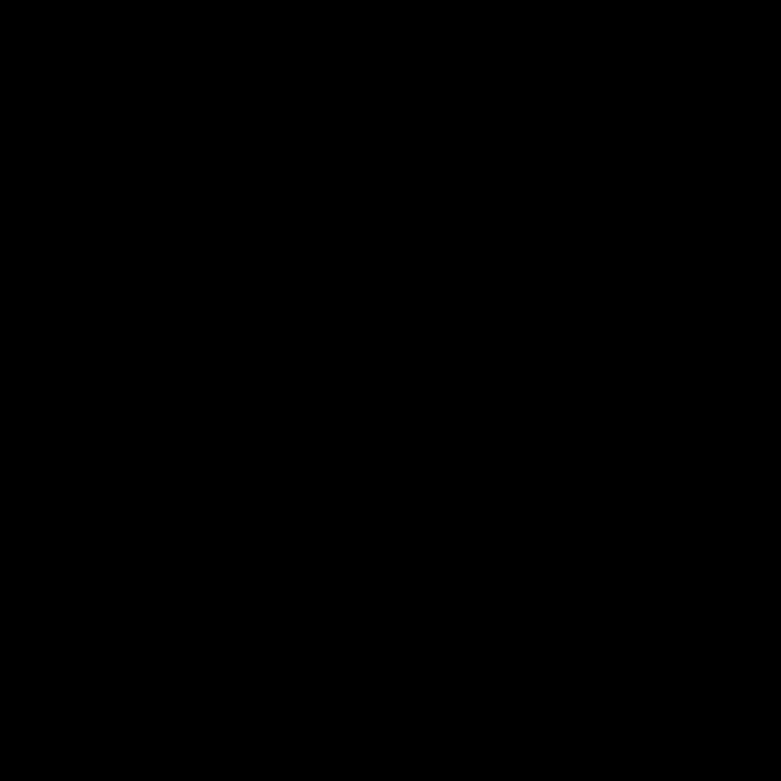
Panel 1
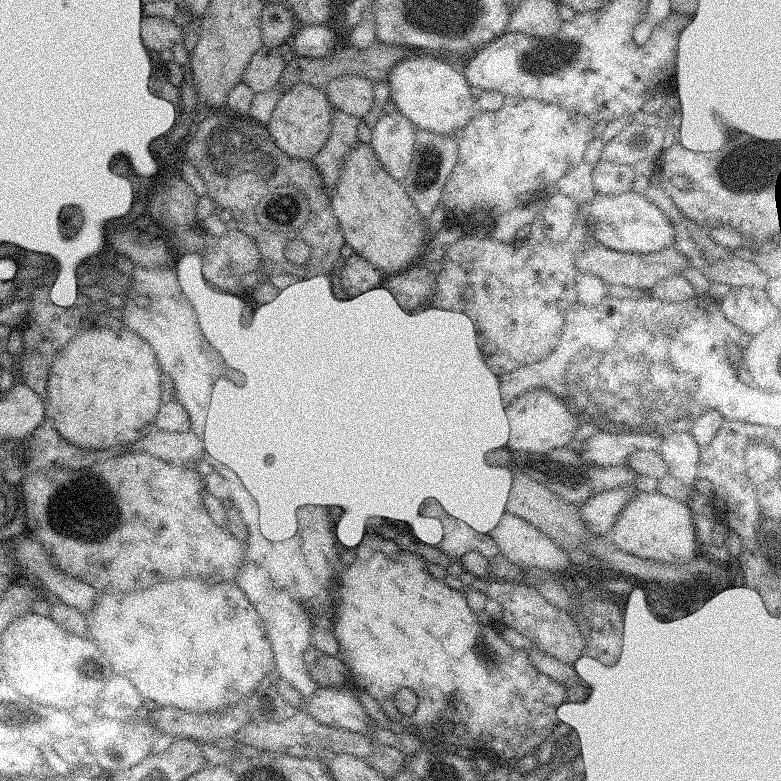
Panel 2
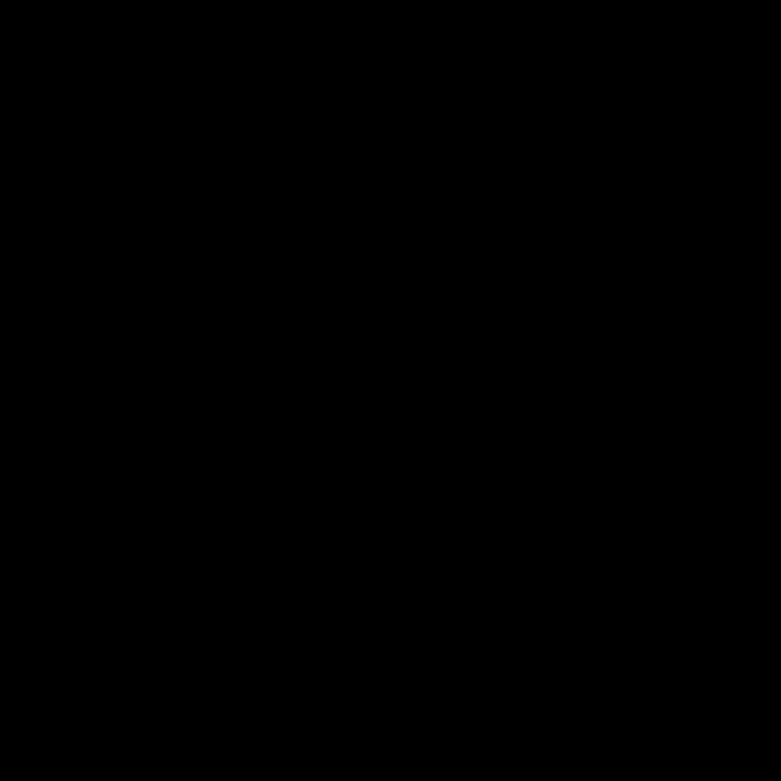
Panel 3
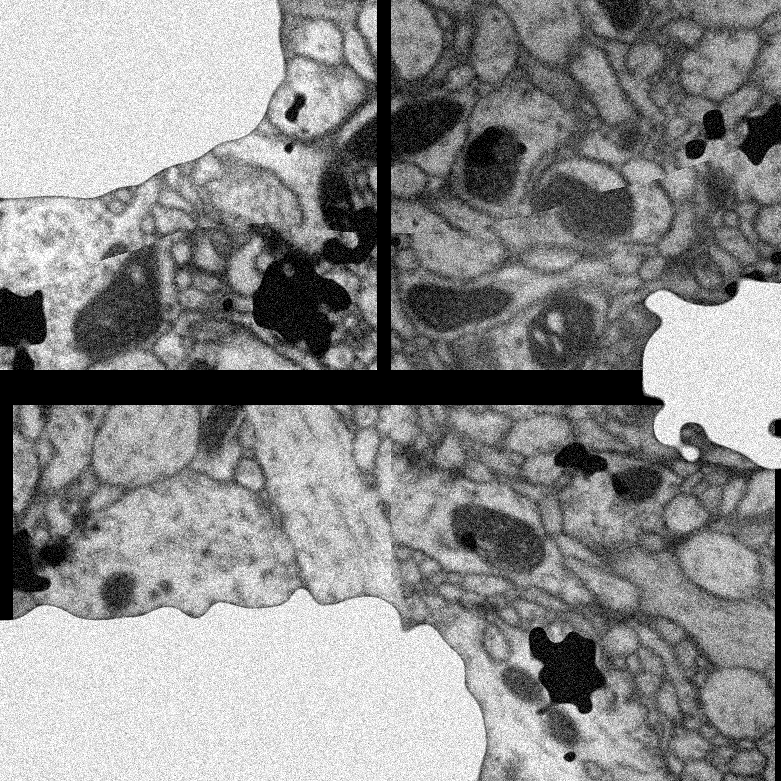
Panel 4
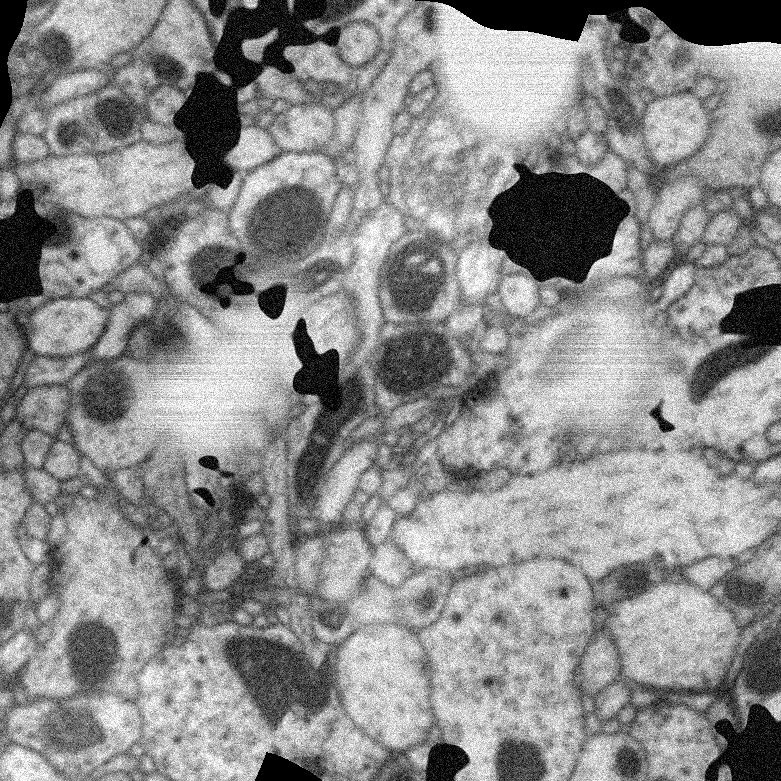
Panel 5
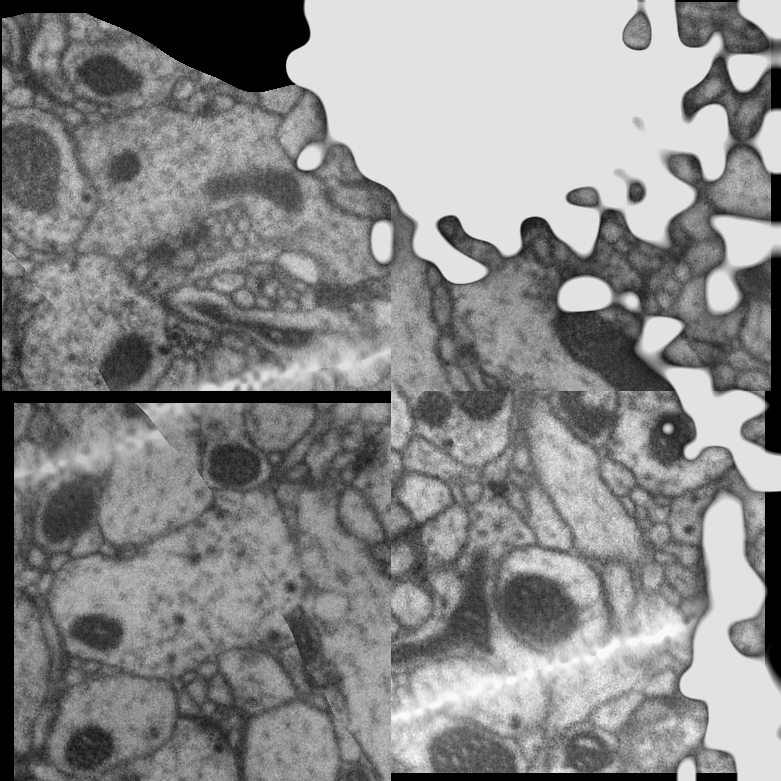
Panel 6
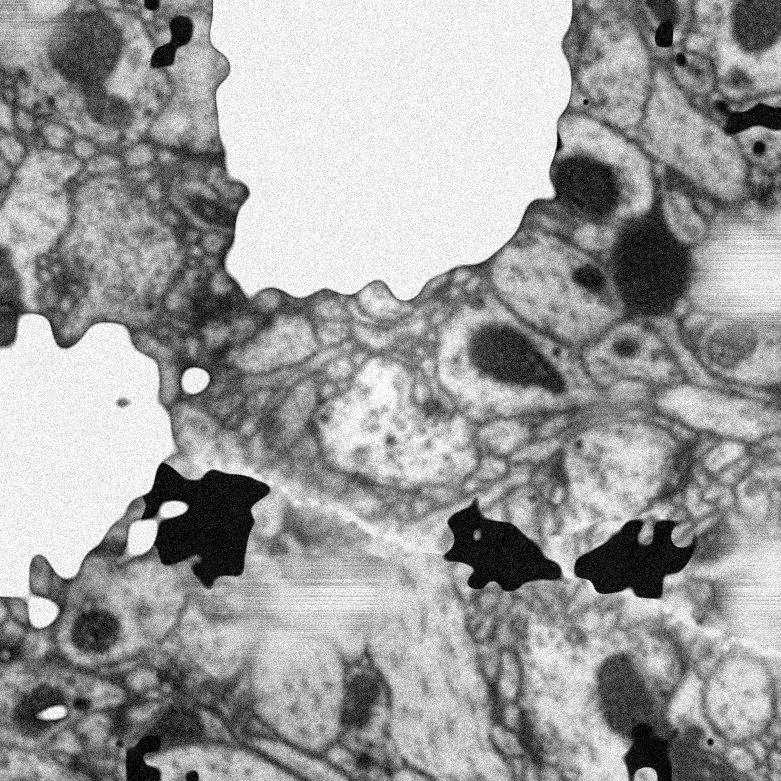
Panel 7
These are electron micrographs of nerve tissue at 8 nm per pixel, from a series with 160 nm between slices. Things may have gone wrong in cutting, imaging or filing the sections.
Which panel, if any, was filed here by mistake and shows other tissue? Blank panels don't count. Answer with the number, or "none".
none

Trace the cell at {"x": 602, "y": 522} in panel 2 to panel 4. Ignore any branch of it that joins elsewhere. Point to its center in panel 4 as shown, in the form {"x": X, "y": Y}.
{"x": 683, "y": 514}

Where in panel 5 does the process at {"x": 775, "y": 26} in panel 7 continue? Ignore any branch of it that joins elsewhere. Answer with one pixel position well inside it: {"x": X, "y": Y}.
{"x": 181, "y": 52}

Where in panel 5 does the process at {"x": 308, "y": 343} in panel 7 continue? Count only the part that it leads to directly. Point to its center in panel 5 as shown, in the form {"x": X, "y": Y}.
{"x": 388, "y": 563}

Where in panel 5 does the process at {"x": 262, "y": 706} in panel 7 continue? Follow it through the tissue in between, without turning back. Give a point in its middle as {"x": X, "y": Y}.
{"x": 674, "y": 637}

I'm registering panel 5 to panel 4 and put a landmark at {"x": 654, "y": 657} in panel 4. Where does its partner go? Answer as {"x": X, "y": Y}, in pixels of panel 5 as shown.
{"x": 727, "y": 234}

